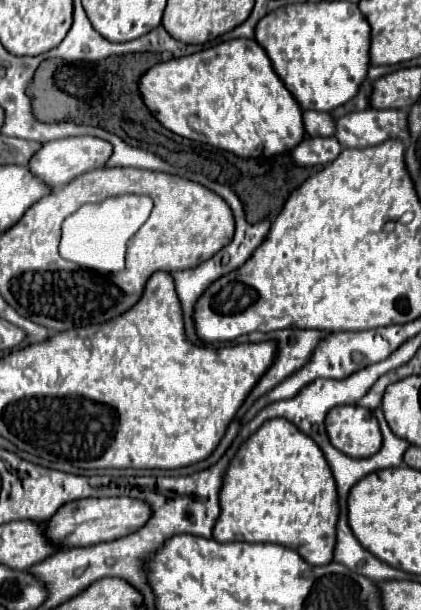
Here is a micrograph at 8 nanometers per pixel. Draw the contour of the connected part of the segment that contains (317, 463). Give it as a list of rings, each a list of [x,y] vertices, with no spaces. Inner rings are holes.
[[[272,419],[264,423],[232,459],[224,487],[220,491],[222,513],[214,527],[214,539],[220,543],[246,541],[246,543],[278,543],[294,549],[310,565],[326,565],[334,559],[336,547],[336,523],[338,523],[338,491],[332,469],[322,449],[302,433],[294,423],[286,419]]]

